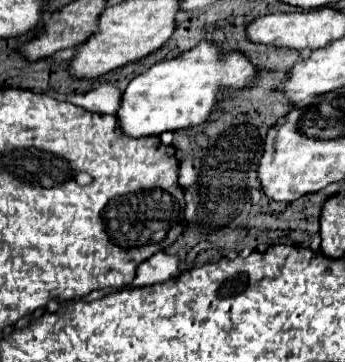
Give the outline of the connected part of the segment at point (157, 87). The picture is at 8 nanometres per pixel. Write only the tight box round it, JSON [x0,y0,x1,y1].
[115,42,257,138]

